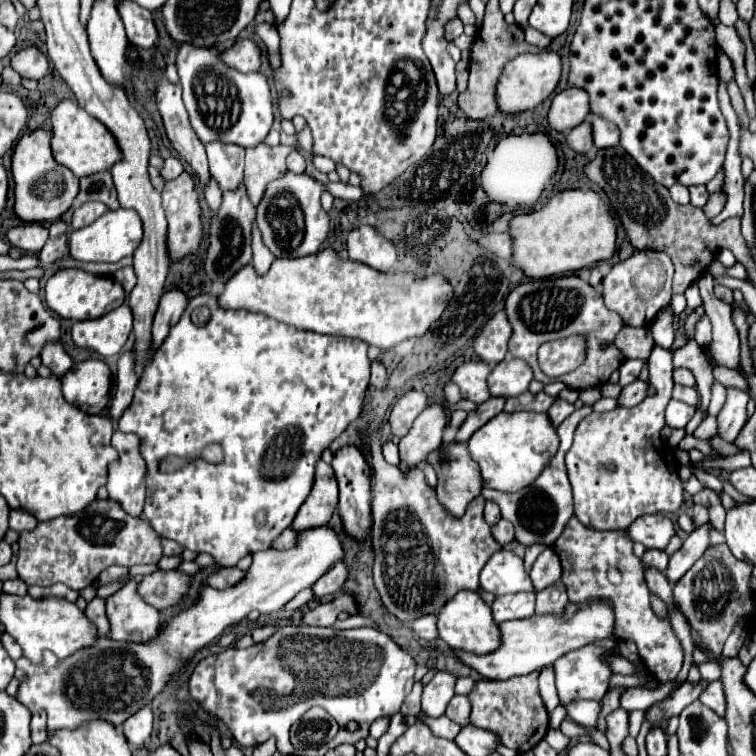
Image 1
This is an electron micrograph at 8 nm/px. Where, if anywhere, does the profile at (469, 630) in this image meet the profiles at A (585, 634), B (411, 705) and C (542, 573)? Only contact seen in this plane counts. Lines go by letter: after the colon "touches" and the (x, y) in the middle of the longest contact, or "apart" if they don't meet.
A: touches (483, 653)
B: apart
C: apart

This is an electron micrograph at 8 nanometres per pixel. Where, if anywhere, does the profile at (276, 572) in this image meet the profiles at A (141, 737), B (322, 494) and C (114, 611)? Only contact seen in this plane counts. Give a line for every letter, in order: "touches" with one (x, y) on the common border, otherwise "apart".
A: touches (133, 713)
B: touches (313, 527)
C: touches (137, 641)

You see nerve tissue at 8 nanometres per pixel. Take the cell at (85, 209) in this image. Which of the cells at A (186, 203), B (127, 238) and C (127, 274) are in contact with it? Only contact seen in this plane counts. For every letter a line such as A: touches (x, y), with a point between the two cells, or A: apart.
A: apart
B: touches (91, 223)
C: apart

